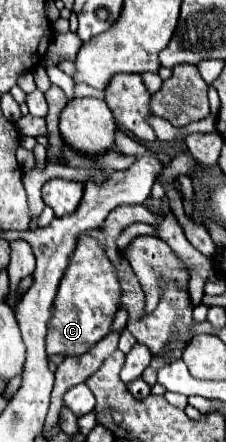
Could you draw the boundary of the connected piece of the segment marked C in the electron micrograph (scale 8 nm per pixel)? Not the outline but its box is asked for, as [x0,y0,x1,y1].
[46,232,122,356]

